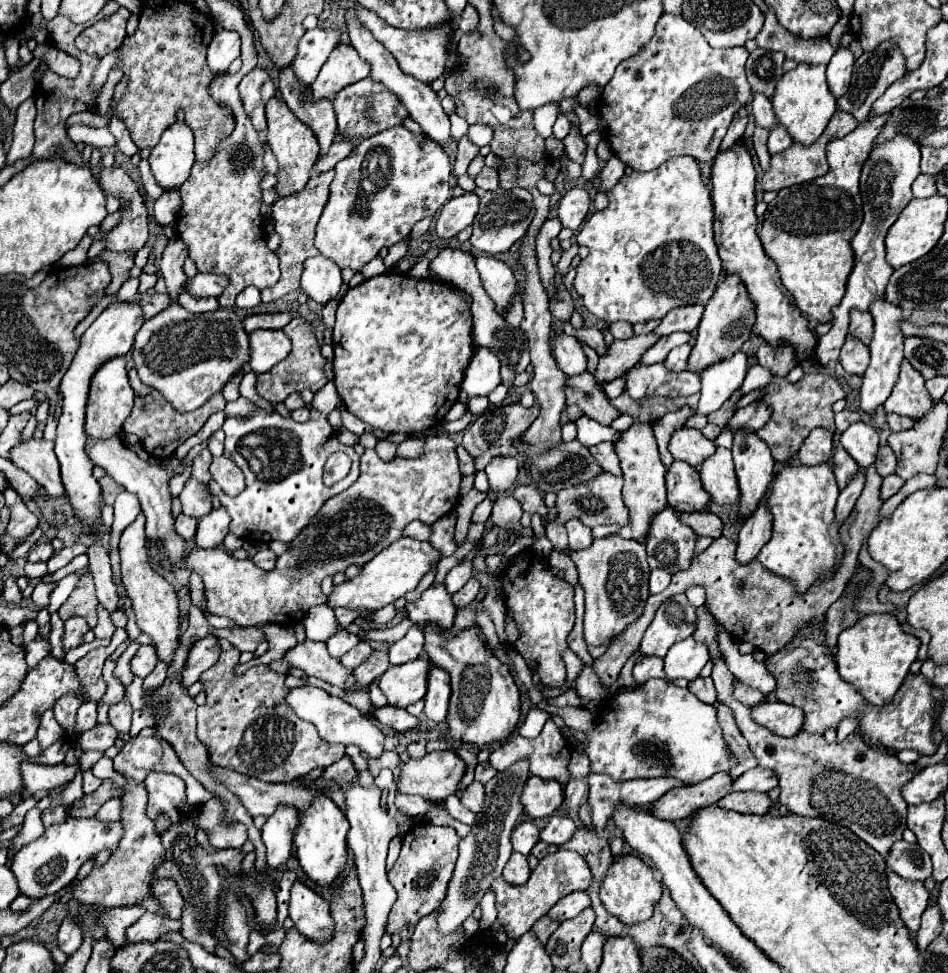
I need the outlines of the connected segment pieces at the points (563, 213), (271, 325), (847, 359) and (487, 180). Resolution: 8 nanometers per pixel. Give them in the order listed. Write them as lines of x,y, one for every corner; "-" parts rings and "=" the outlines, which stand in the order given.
579,187
569,189
563,195
563,199
559,201
559,219
561,219
563,227
575,231
587,217
589,205
591,205
589,193
585,189
579,189
=
289,312
253,314
243,319
245,331
253,333
257,329
283,329
293,319
=
847,335
845,345
841,347
839,361
847,373
863,375
865,367
869,367
869,347
855,339
853,335
=
483,167
481,173
475,177
475,185
481,187
481,189
497,189
499,187
499,177
497,177
497,169
489,169
489,167

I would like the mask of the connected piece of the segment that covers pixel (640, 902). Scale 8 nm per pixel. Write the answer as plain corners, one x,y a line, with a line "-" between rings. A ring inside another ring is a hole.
623,855
619,861
613,861
611,869
607,871
599,897
611,915
615,915
619,921
631,927
647,921
653,915
653,909
661,897
661,883
655,881
651,867
639,857

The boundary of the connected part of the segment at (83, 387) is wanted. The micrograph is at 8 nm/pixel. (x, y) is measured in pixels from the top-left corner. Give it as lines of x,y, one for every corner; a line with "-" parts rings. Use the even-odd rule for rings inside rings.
113,301
97,319
95,323
85,331
85,335
79,341
77,355
73,357
73,363
69,371
65,373
61,381
61,417
57,425
57,437
55,437
55,455
61,463
61,479
65,487
65,495
73,507
75,517
79,519
83,529
93,529
101,525
101,509
103,509
103,497
101,497
101,487
97,479
93,477
93,463
89,455
85,455
85,443
87,443
87,433
85,433
85,407
87,407
87,397
89,397
89,385
93,375
99,371
103,363
115,357
125,357
131,351
135,333
139,331
143,323
141,307
137,303
119,303

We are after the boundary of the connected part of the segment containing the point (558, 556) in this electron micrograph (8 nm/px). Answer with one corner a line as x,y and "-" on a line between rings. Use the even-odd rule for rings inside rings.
553,551
549,558
549,565
551,567
557,567
559,570
563,570
565,573
565,580
571,583
573,587
578,584
578,572
569,556

